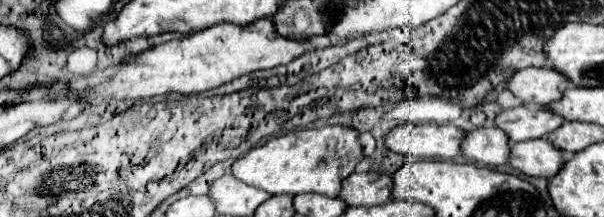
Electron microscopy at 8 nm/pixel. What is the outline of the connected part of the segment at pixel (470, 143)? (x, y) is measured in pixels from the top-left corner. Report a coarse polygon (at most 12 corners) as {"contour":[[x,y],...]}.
{"contour":[[498,126],[466,134],[462,154],[484,166],[508,164]]}

